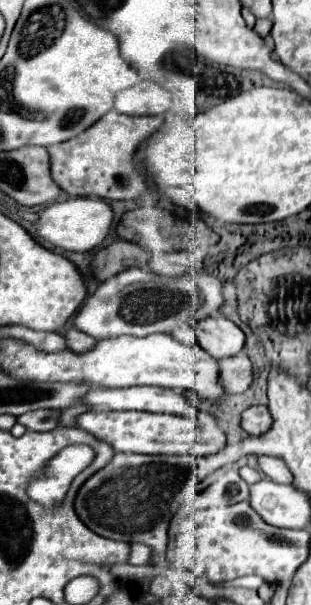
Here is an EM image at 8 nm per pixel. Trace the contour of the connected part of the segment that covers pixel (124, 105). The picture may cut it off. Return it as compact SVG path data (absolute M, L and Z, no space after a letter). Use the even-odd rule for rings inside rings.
M138 81L134 87L128 87L116 95L114 109L124 115L164 115L172 107L172 93L160 87L154 81Z

